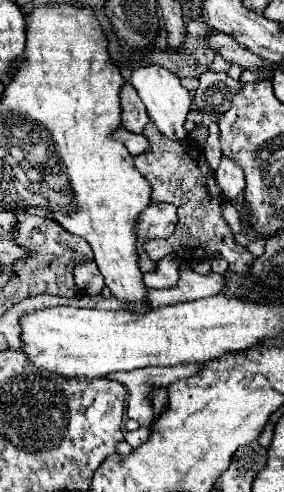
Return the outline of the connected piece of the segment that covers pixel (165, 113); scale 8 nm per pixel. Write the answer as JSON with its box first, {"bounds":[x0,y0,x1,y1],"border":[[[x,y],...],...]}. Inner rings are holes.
{"bounds":[130,64,190,140],"border":[[[150,64],[150,66],[134,66],[132,68],[132,76],[130,76],[130,84],[138,90],[142,102],[146,104],[146,112],[150,116],[150,120],[154,122],[154,126],[166,136],[166,138],[172,138],[172,140],[186,140],[188,132],[184,128],[184,122],[186,122],[186,116],[190,112],[190,94],[188,90],[180,84],[180,78],[162,68],[162,66],[156,66],[156,64]]]}

